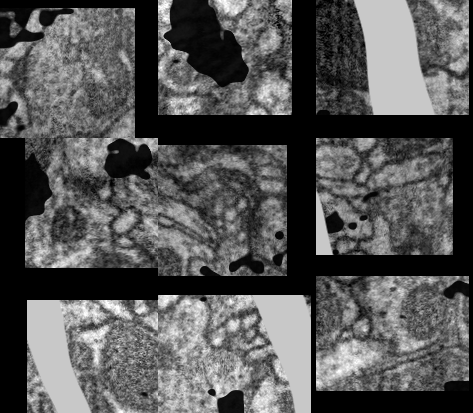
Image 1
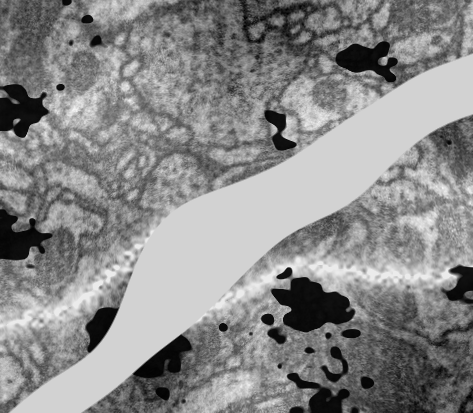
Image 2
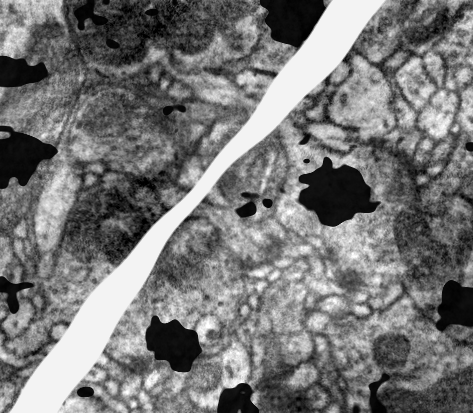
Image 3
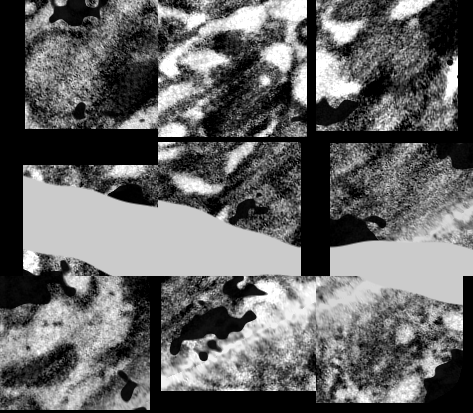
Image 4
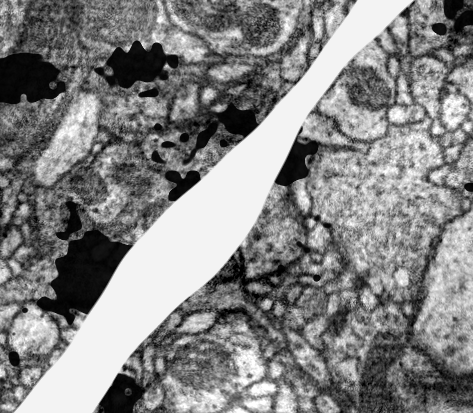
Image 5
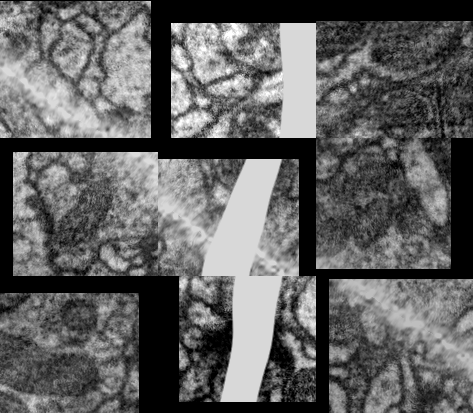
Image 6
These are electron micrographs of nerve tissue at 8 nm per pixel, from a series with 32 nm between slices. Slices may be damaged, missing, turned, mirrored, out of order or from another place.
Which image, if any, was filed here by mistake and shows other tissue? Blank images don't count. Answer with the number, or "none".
4

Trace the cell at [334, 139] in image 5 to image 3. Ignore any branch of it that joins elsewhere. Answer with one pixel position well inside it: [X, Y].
[334, 136]

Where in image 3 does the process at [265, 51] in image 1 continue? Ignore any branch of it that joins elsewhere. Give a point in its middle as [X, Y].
[255, 83]

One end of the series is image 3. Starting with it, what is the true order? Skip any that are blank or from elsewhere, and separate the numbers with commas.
3, 6, 1, 2, 5

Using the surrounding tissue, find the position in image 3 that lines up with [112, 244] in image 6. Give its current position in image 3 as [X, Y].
[389, 281]

